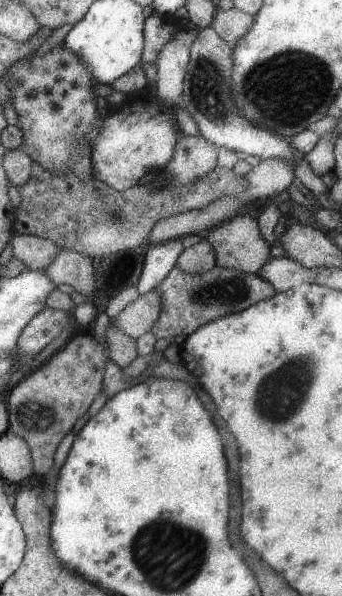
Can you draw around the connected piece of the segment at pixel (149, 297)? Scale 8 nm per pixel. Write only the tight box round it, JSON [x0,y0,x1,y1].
[110,288,162,340]

